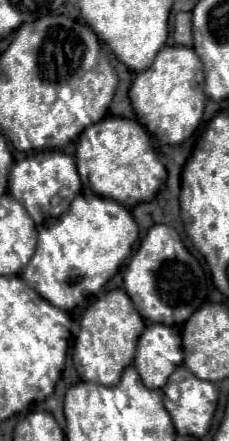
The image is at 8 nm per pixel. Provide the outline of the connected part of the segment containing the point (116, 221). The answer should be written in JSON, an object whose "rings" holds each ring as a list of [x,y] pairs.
{"rings":[[[79,193],[69,211],[63,213],[53,227],[39,231],[37,249],[21,277],[51,305],[69,311],[81,305],[89,295],[99,293],[101,287],[104,289],[130,256],[131,245],[138,239],[138,225],[127,207],[93,193],[89,193],[89,197]]]}

